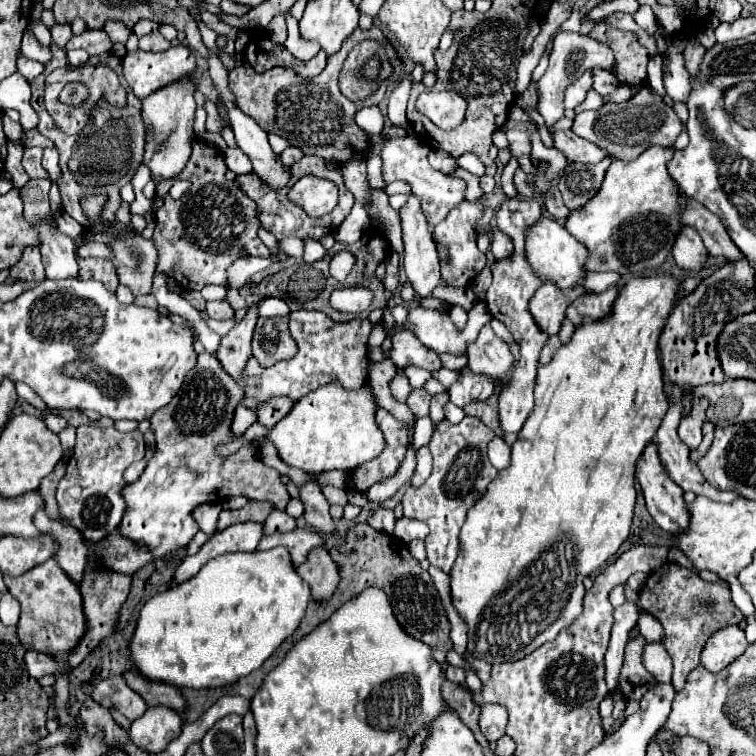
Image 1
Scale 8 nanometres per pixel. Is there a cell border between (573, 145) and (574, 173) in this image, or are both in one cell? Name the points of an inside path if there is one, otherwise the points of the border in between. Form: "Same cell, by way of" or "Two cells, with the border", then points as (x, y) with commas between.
Two cells, with the border (568, 163), (580, 162), (583, 164), (593, 165), (598, 164), (599, 162), (601, 162), (601, 160), (604, 160), (607, 157)

